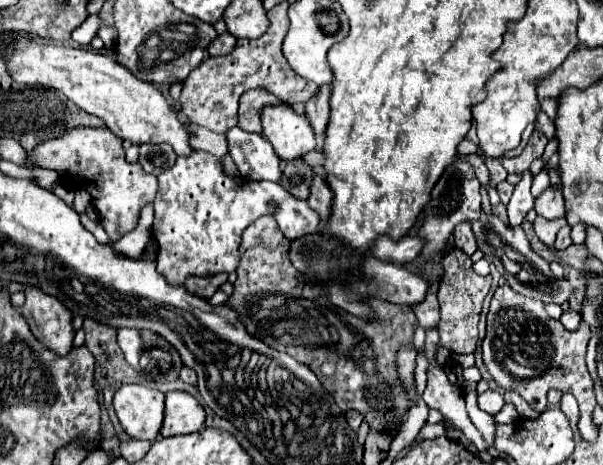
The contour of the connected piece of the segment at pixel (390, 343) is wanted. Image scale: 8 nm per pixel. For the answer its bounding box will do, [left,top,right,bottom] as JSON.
[227,215,419,433]

